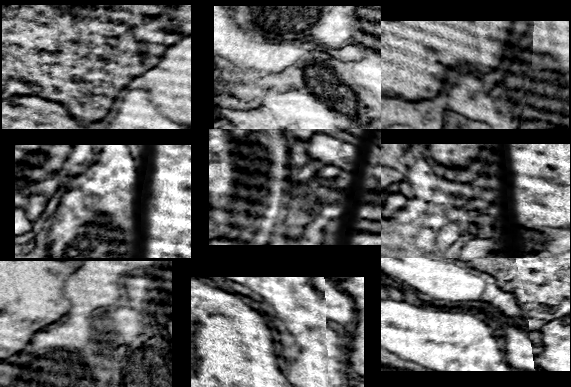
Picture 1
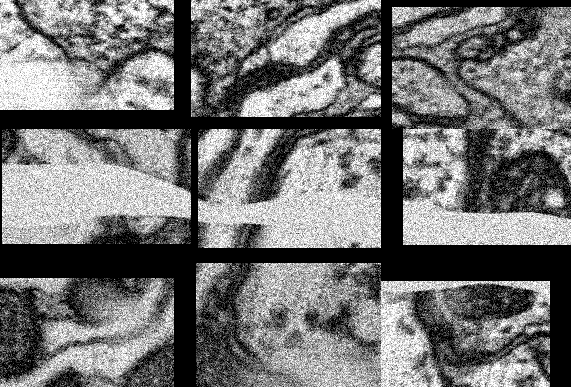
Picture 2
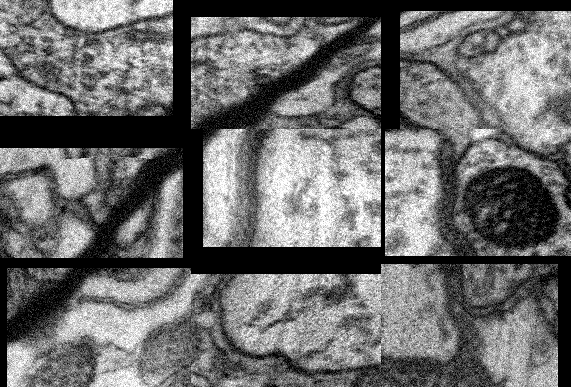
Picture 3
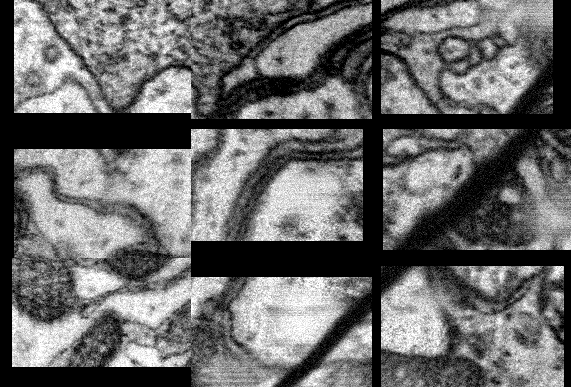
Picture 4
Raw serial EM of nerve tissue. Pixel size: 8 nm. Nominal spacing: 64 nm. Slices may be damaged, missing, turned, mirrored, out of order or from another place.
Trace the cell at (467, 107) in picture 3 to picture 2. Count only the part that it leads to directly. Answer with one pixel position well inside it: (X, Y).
(407, 83)

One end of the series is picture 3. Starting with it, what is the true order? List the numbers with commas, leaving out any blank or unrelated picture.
3, 2, 4, 1

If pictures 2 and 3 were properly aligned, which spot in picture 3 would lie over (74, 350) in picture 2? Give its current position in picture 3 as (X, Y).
(86, 303)

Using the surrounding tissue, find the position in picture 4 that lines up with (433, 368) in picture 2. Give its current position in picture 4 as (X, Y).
(432, 310)

